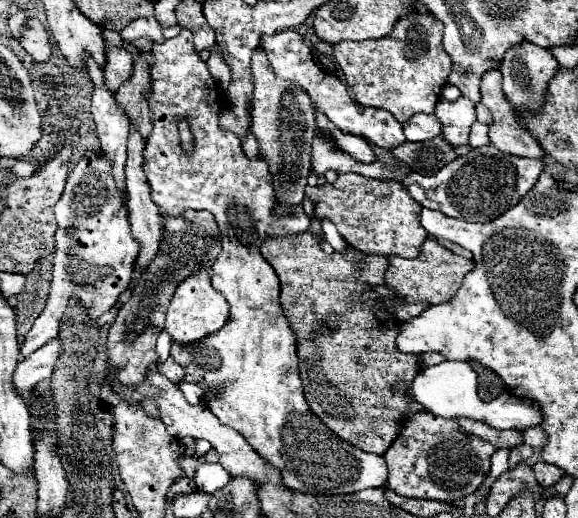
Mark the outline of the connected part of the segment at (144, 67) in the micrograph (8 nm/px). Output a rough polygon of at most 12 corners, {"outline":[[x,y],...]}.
{"outline":[[134,59],[132,81],[116,91],[144,143],[152,131],[148,61]]}

